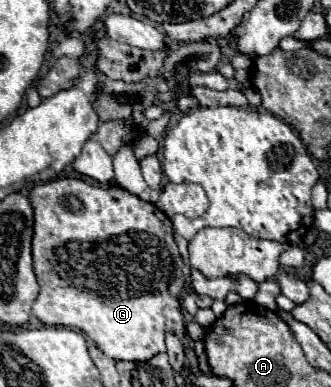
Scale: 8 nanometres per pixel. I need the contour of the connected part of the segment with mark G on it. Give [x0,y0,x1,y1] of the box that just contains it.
[28,178,184,362]

